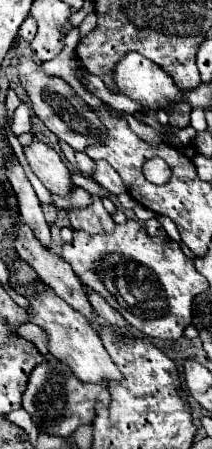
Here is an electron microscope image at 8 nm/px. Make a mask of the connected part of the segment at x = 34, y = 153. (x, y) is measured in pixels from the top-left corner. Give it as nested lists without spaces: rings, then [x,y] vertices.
[[[33,139],[27,147],[23,147],[23,153],[27,157],[31,171],[39,177],[39,181],[51,193],[63,197],[71,191],[73,183],[69,177],[69,169],[61,161],[61,157],[55,153],[55,149],[51,149],[49,145],[45,145],[39,139]]]

